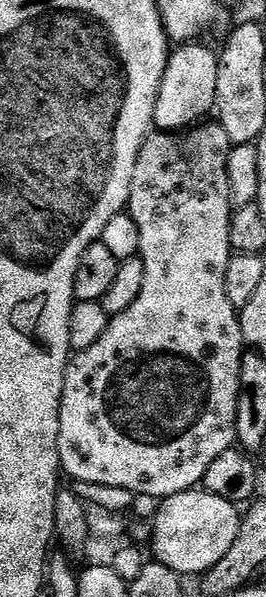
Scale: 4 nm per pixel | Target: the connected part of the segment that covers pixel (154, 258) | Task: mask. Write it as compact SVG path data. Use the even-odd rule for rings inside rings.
M197 124L179 132L149 133L140 149L126 210L131 214L134 224L138 224L138 240L140 241L138 256L146 270L146 277L144 277L142 292L138 295L138 300L134 300L134 304L130 304L130 308L126 308L126 312L111 315L106 332L102 332L98 344L90 344L90 348L75 351L69 357L62 388L62 404L60 405L58 452L60 453L61 471L71 481L89 481L90 484L124 488L141 499L144 497L163 500L187 490L197 489L204 481L206 468L210 468L210 464L214 464L214 460L218 460L218 456L222 456L222 452L233 449L236 442L240 361L246 353L246 347L240 327L240 315L226 296L226 264L230 264L234 253L230 244L230 220L234 209L230 196L230 176L228 175L230 141L221 125L204 125L208 124Z

